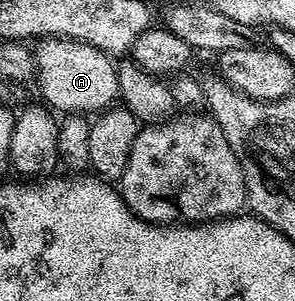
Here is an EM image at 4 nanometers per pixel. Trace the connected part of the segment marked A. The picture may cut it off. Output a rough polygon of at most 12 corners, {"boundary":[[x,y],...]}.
{"boundary":[[51,36],[33,50],[42,101],[91,116],[119,98],[102,50]]}

